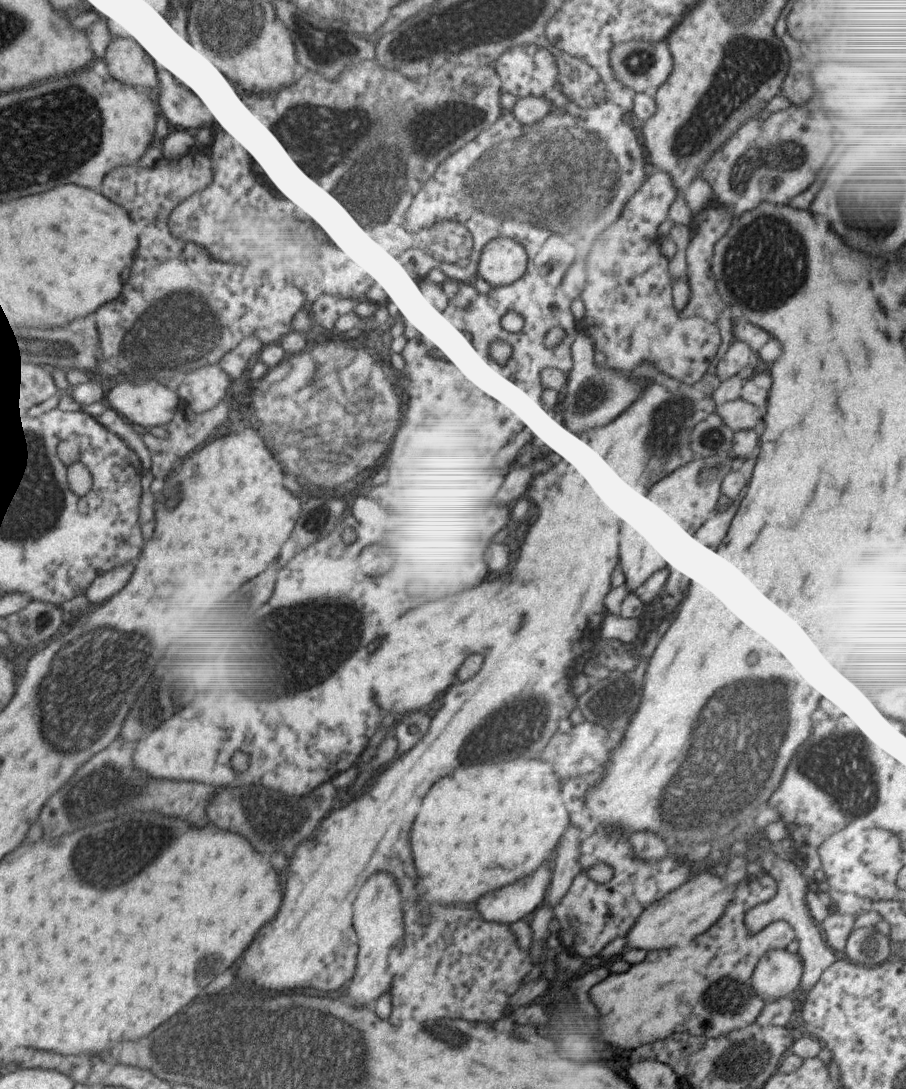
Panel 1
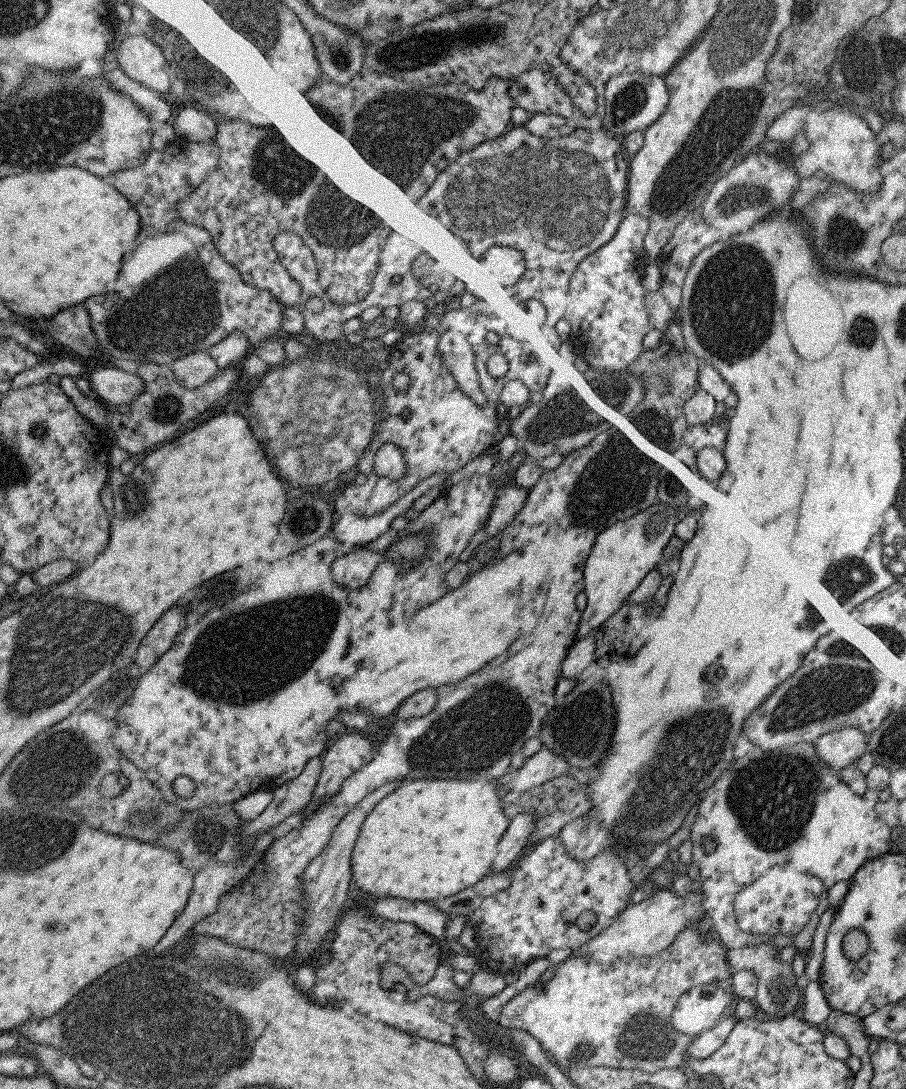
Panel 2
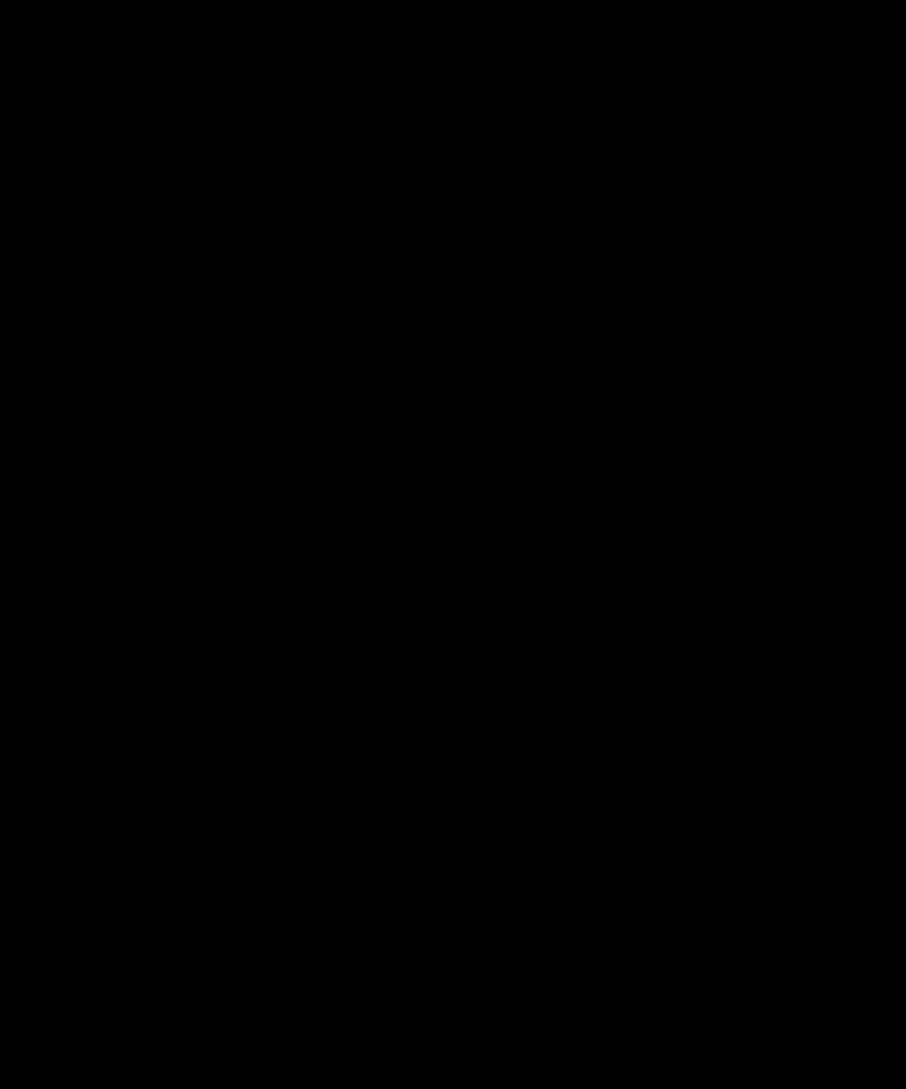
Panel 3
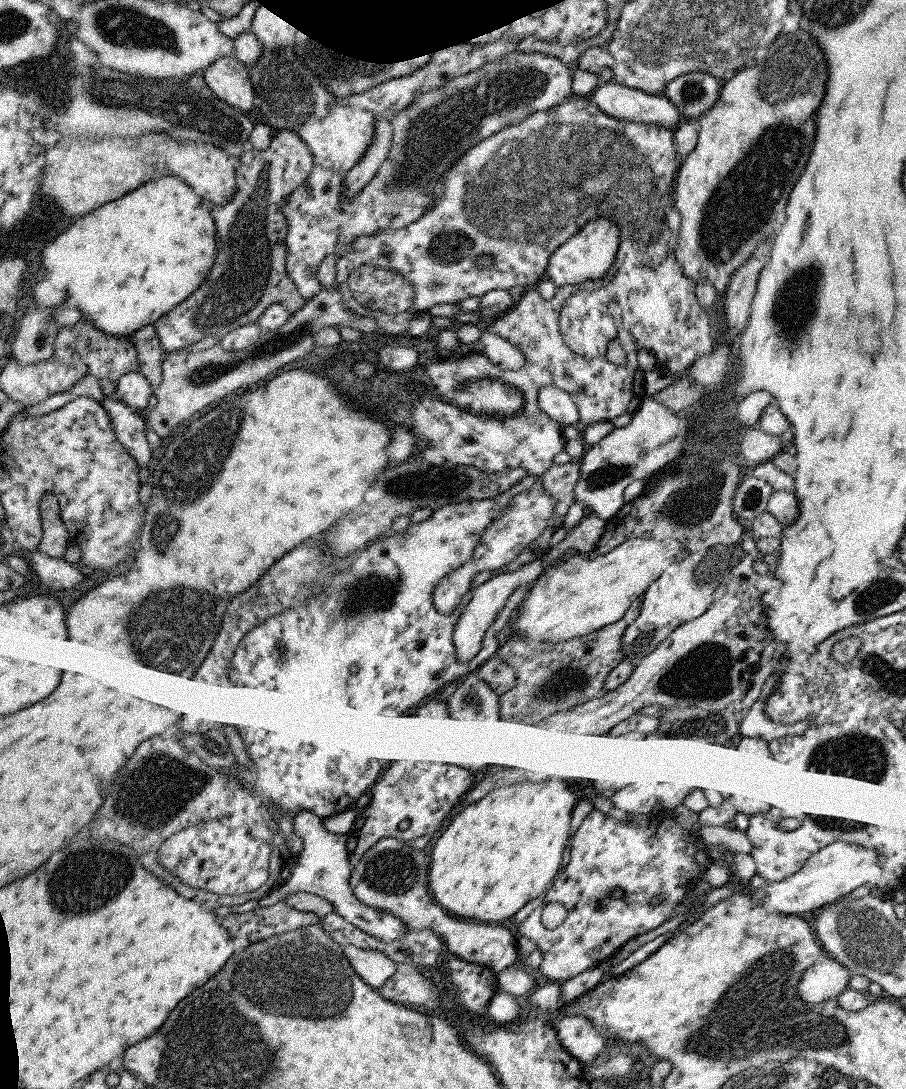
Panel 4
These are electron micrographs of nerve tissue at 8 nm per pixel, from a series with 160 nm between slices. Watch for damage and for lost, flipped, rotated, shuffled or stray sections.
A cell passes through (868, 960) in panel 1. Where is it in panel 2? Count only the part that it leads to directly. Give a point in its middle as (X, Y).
(776, 991)

